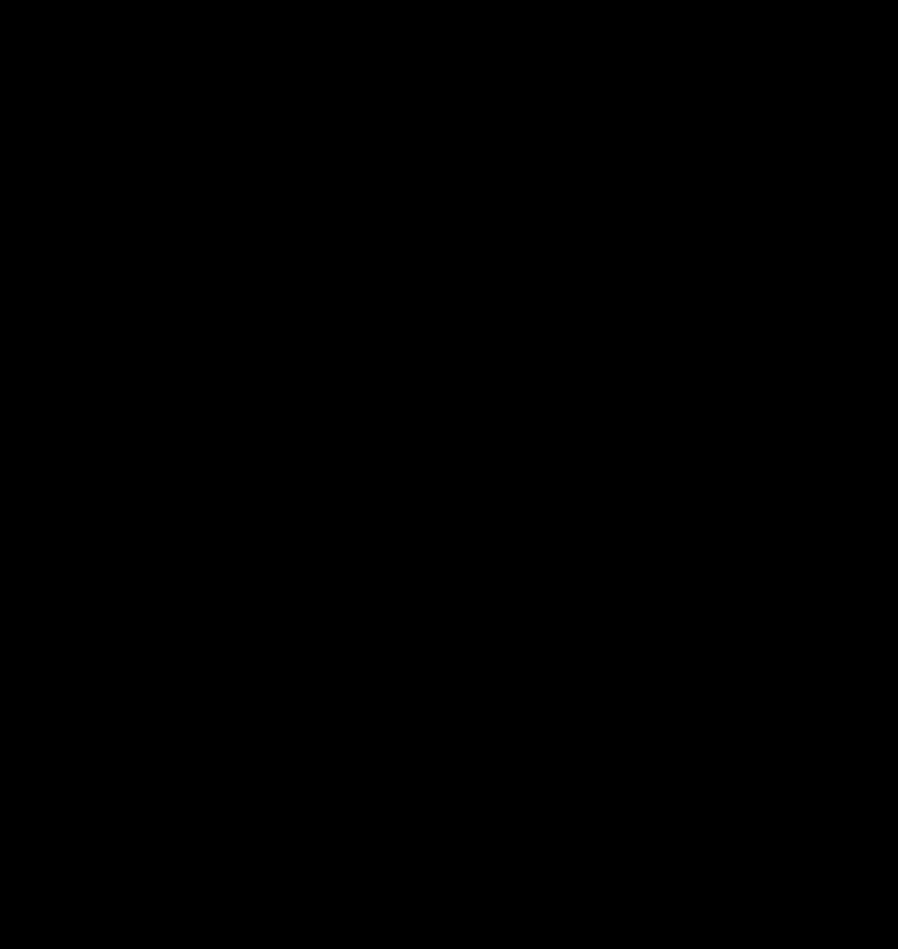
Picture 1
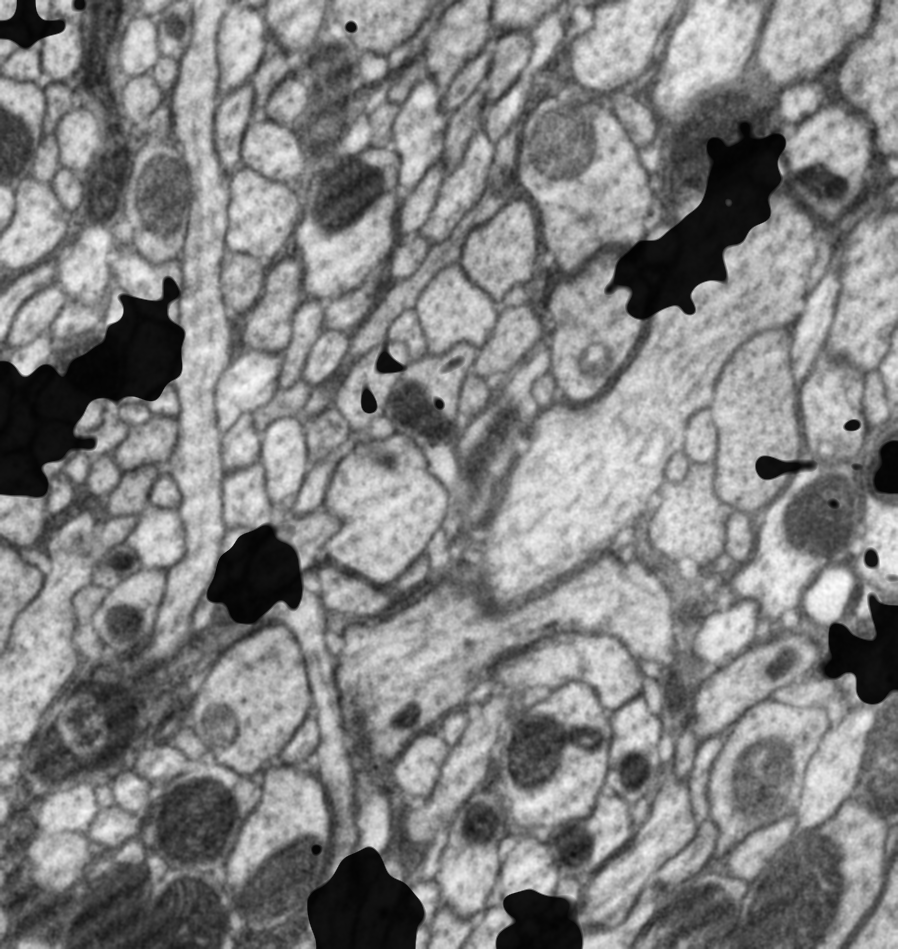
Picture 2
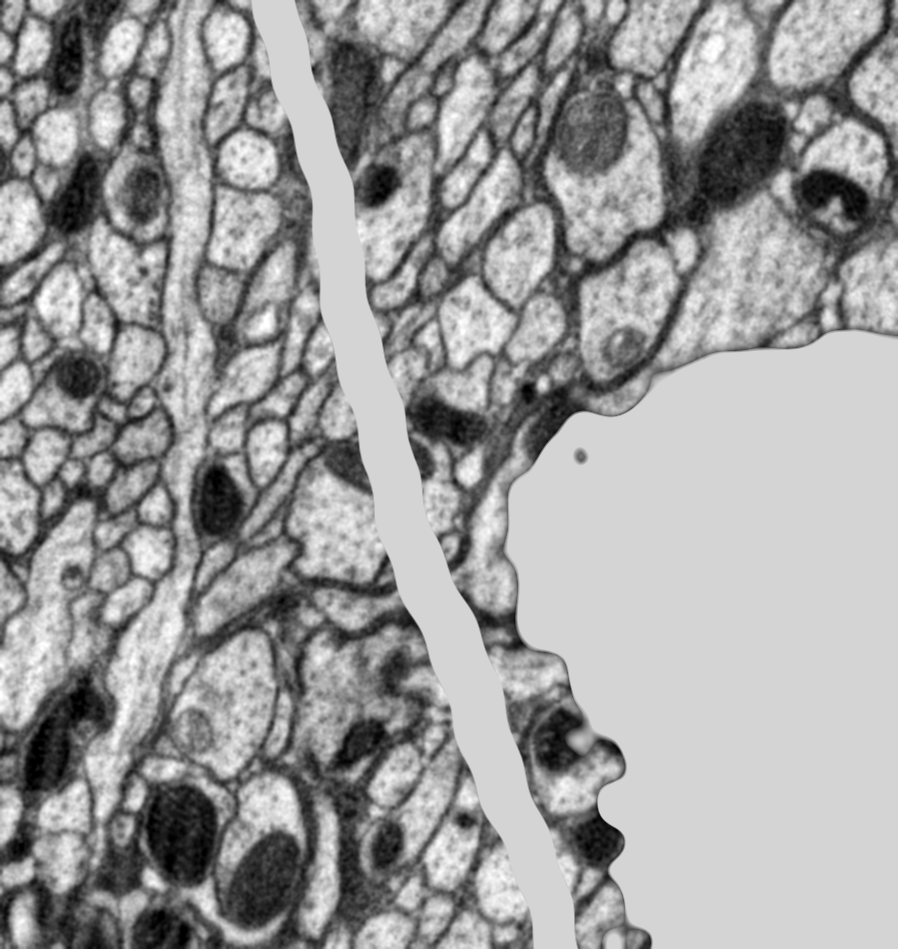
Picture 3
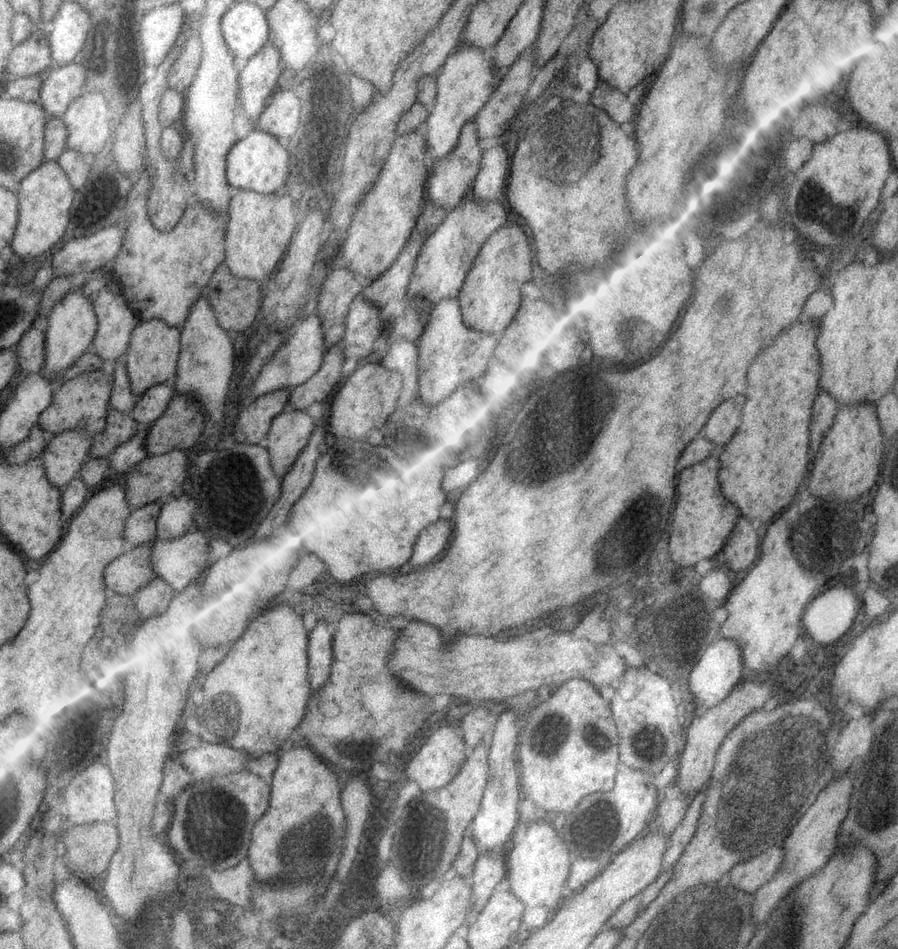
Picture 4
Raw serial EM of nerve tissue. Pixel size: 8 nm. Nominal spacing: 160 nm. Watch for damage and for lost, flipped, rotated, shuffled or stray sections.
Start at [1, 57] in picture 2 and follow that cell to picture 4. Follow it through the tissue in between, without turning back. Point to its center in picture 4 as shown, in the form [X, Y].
[32, 58]

